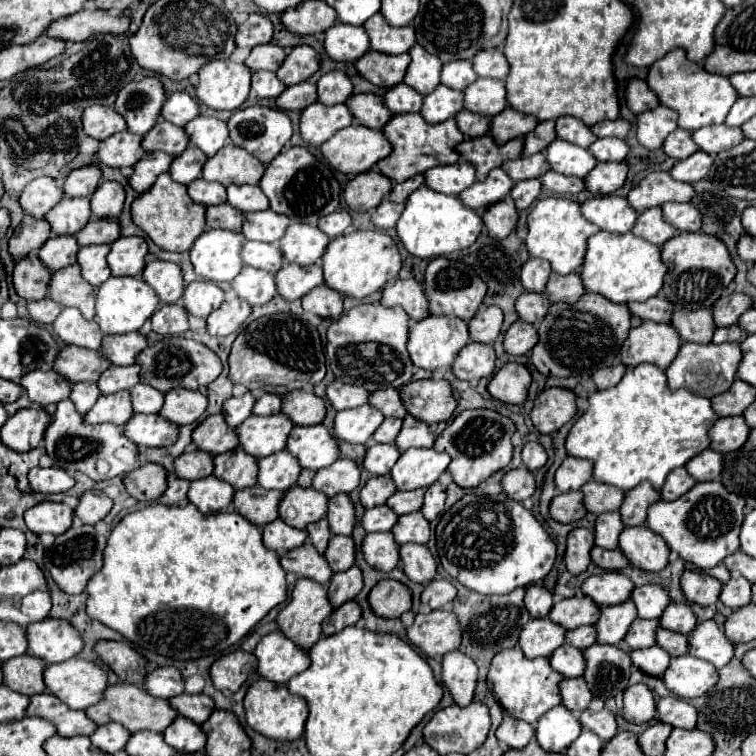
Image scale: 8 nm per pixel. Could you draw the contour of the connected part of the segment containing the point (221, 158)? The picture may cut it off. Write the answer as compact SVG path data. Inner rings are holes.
M226 145L214 157L210 157L202 167L202 177L206 181L216 181L224 187L228 185L258 185L264 169L250 153L240 147Z

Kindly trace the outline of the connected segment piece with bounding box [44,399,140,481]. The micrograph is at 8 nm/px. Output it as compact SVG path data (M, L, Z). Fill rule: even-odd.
M70 399L58 403L54 419L44 433L44 445L46 445L46 455L54 459L56 467L60 467L68 473L80 471L94 481L104 481L104 479L112 479L116 475L126 475L140 465L138 449L134 443L130 443L122 435L122 427L112 425L112 423L84 425L82 415L78 415L78 411L74 409L74 403L70 403Z

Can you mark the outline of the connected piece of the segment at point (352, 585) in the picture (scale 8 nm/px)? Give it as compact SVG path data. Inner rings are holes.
M356 565L350 567L348 571L334 573L328 585L330 605L336 609L346 601L352 601L360 589L362 589L362 571Z

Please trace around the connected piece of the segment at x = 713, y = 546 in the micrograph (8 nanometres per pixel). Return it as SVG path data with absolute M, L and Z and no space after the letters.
M704 481L696 483L676 501L656 501L648 509L646 527L660 535L668 549L674 551L680 559L696 565L700 571L706 571L722 563L724 557L738 551L738 531L744 519L742 509L742 499L728 493L720 481Z

